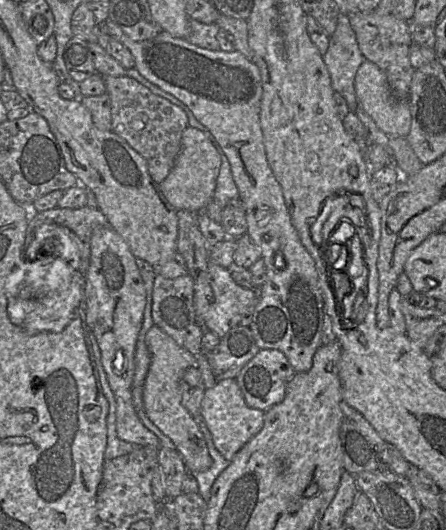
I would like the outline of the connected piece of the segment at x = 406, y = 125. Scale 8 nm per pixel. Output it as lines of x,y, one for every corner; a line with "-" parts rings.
365,60
354,79
358,106
389,137
405,138
411,127
408,100
400,100
392,94
385,73
373,62

